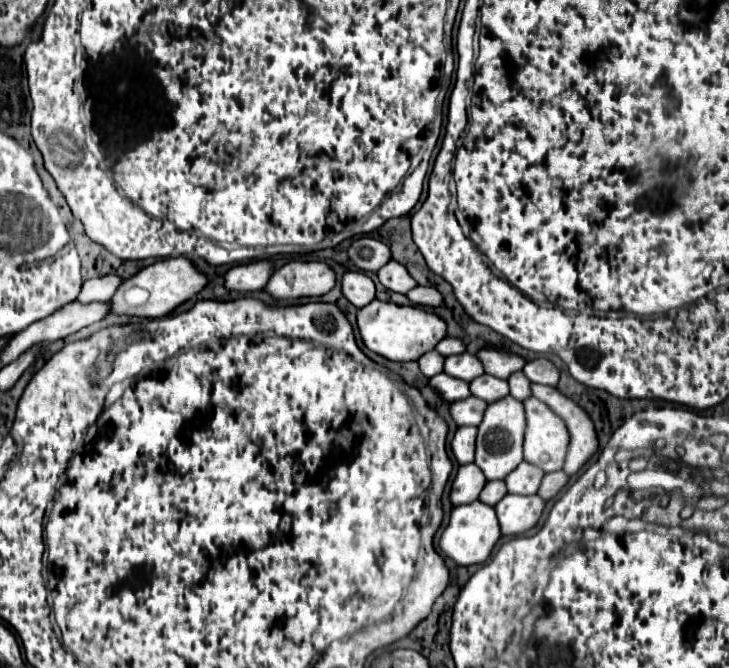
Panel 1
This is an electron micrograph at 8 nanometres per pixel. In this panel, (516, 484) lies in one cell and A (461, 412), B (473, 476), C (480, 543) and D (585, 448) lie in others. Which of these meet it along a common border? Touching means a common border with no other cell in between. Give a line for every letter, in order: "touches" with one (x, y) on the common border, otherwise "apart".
A: apart
B: apart
C: apart
D: apart

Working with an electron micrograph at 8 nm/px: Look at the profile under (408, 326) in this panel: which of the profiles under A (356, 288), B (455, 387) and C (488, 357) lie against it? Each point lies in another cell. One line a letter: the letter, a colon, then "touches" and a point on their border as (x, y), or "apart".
A: touches (365, 305)
B: apart
C: apart

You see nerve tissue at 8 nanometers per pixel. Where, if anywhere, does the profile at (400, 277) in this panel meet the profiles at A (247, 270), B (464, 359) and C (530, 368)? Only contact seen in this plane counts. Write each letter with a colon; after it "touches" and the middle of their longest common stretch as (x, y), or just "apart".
A: apart
B: apart
C: apart

